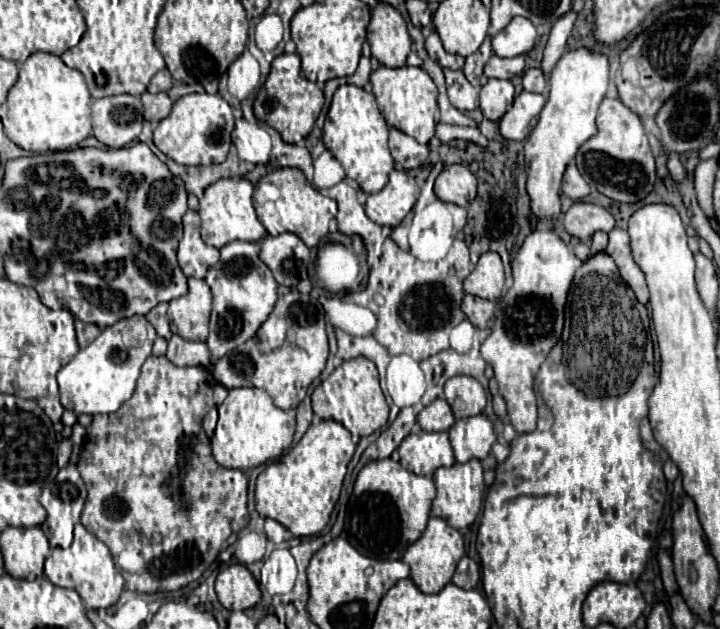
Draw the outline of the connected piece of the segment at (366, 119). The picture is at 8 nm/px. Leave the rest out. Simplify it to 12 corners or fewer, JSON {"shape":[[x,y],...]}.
{"shape":[[335,90],[323,126],[347,178],[379,192],[393,170],[373,94]]}

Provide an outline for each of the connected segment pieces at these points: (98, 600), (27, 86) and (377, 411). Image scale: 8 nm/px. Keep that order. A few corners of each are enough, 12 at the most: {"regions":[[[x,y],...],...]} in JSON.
{"regions":[[[83,524],[71,548],[53,548],[45,574],[85,606],[113,606],[123,576]],[[35,52],[9,90],[5,134],[31,154],[91,134],[79,70]],[[343,362],[311,394],[312,409],[357,444],[387,424],[377,368]]]}

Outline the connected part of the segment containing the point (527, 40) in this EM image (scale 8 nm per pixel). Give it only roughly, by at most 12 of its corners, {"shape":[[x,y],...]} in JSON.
{"shape":[[515,16],[493,36],[501,58],[527,54],[537,40],[535,26]]}

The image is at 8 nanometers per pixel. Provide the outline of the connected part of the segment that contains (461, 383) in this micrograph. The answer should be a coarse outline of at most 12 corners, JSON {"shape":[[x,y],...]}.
{"shape":[[471,376],[445,382],[455,418],[481,414],[485,388]]}

